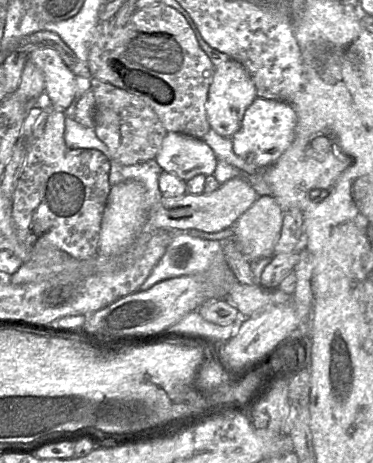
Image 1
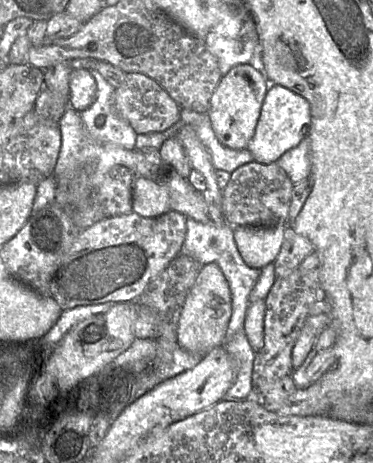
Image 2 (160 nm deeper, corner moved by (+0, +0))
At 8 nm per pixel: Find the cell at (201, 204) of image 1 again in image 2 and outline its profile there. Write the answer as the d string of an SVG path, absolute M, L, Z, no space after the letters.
M137 177L133 182L132 211L141 217L158 217L171 210L168 190L151 180Z

